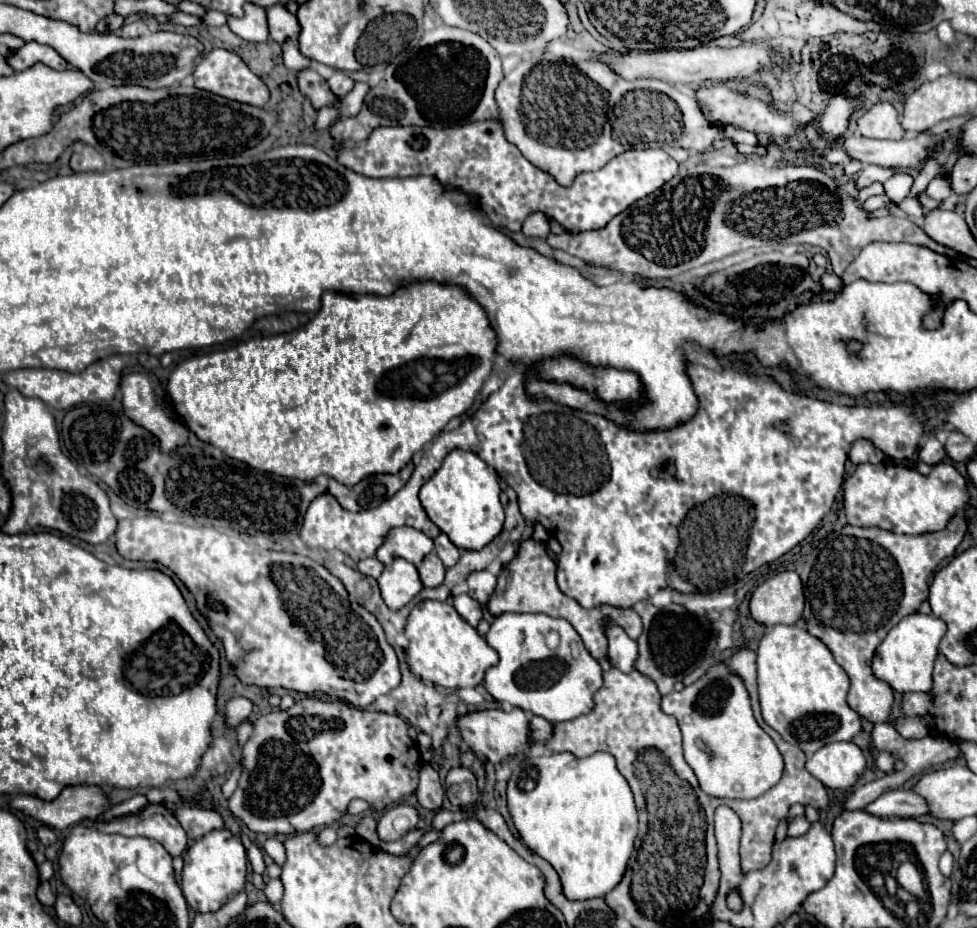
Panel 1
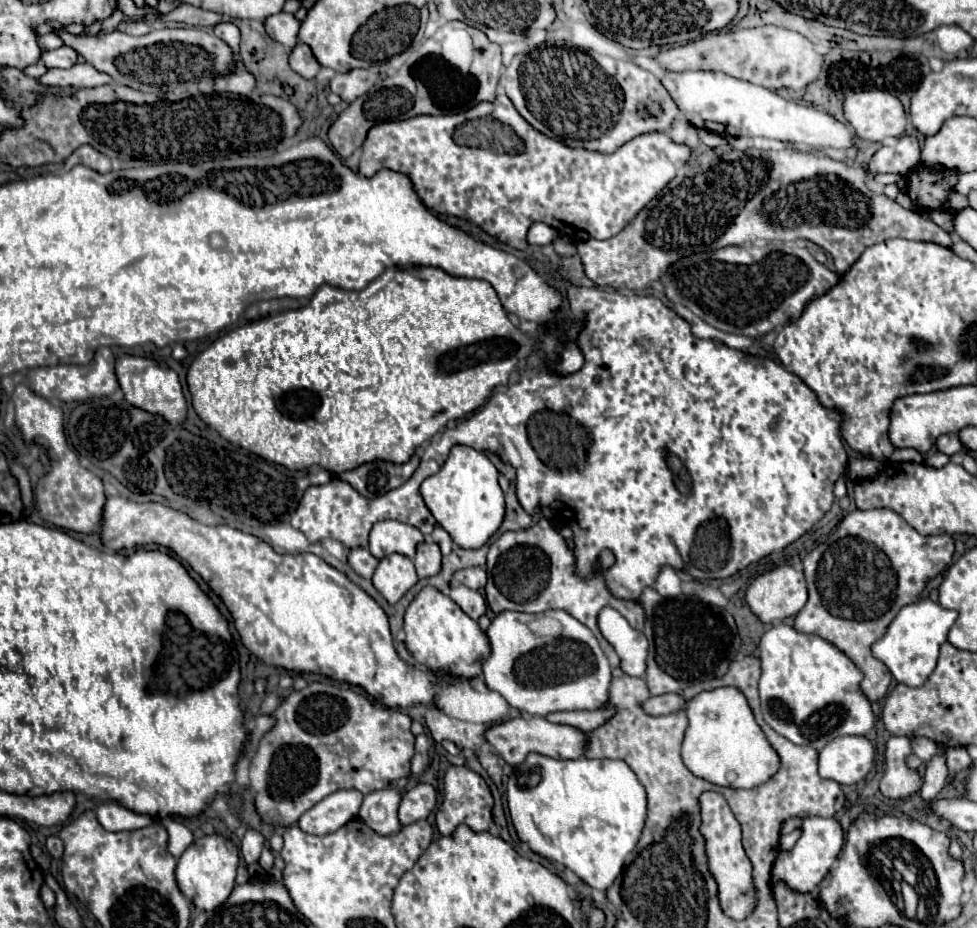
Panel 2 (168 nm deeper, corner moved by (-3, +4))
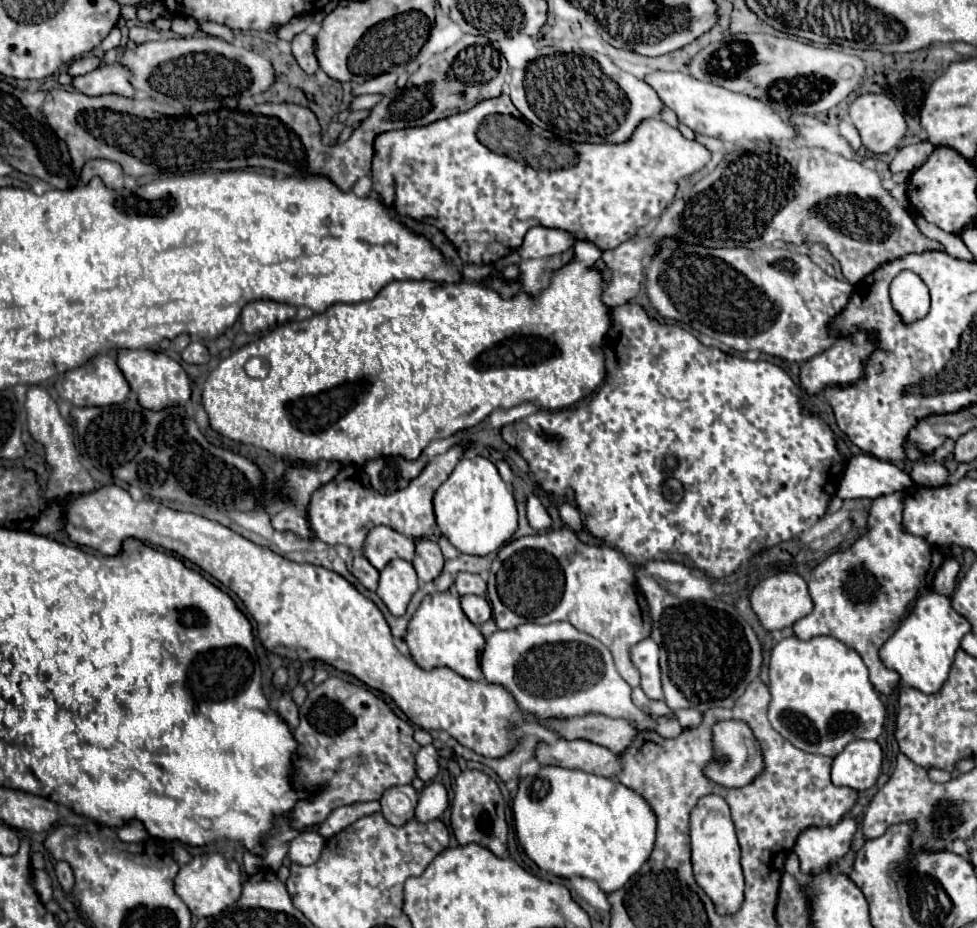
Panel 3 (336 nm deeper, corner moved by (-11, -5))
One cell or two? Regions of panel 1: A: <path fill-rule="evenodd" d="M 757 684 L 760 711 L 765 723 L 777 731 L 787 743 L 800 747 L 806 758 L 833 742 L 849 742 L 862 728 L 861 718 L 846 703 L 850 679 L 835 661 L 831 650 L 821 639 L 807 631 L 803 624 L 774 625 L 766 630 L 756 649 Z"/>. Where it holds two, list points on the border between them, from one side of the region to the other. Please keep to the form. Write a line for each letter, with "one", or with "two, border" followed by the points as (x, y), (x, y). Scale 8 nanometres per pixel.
A: one

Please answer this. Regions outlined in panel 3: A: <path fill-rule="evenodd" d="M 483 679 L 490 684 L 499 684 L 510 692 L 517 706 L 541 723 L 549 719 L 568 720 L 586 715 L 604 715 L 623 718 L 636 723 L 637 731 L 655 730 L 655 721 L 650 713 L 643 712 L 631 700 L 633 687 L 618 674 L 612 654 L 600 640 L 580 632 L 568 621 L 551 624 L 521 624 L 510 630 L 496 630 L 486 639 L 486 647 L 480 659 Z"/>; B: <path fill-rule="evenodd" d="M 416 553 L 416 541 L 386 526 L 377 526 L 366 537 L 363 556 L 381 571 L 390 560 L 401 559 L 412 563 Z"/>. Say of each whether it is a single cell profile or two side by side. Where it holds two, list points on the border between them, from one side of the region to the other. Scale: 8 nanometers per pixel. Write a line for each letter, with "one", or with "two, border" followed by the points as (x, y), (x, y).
A: one
B: one

